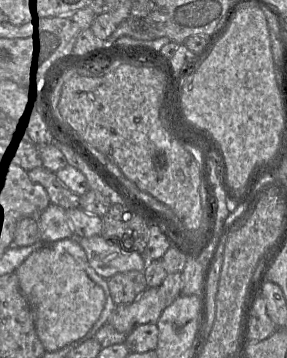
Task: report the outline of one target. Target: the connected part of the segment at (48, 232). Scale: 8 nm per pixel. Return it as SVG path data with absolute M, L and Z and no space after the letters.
M51 203L38 216L38 222L44 243L54 243L74 237L74 233L68 222L67 210L59 205Z

